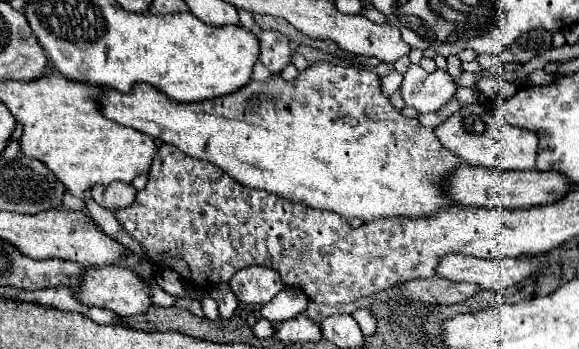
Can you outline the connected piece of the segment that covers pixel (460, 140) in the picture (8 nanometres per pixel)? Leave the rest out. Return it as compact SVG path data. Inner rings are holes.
M480 103L464 105L454 115L450 115L436 129L442 145L450 149L456 157L460 157L468 165L478 167L496 167L496 169L534 169L536 153L538 153L538 137L528 131L506 123L502 117L494 115Z

